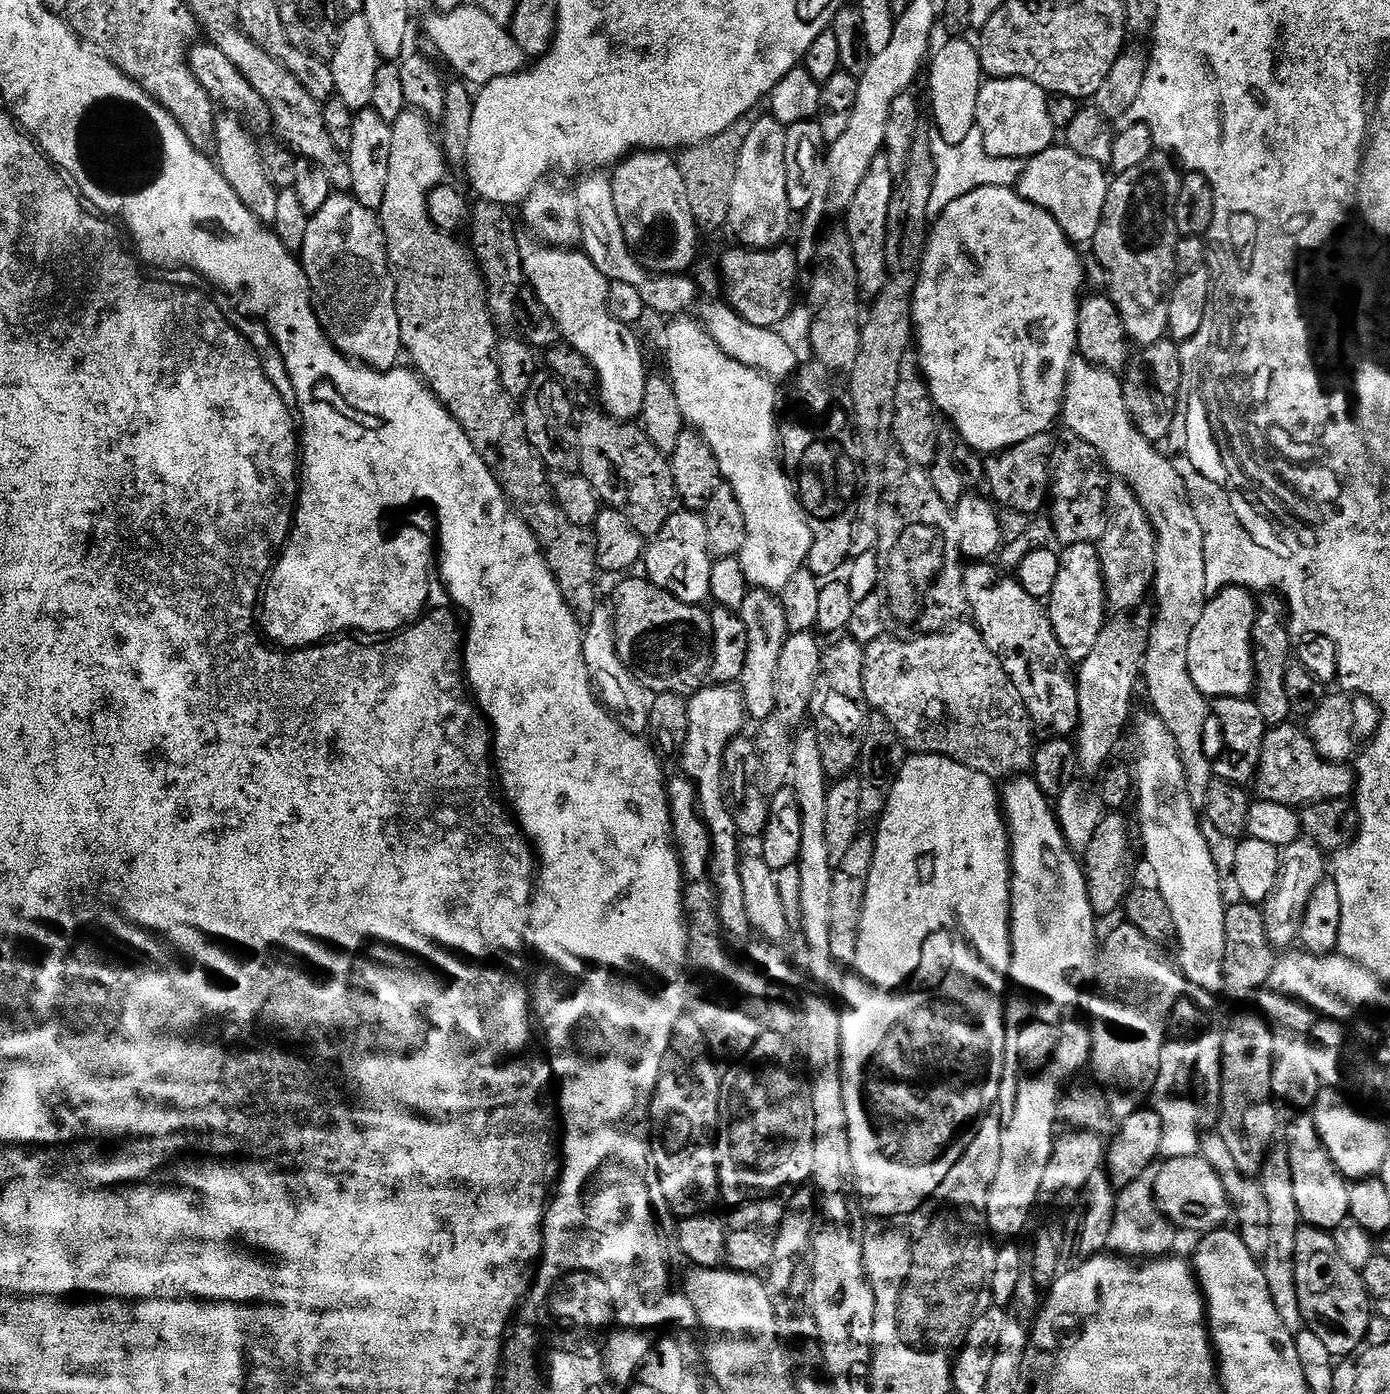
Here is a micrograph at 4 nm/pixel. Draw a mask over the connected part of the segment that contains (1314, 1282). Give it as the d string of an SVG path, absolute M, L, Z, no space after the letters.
M1301 1225L1295 1239L1295 1284L1298 1286L1298 1300L1307 1329L1318 1335L1333 1358L1344 1360L1353 1357L1352 1354L1367 1341L1374 1304L1359 1269L1347 1265L1342 1260L1329 1231L1312 1225Z

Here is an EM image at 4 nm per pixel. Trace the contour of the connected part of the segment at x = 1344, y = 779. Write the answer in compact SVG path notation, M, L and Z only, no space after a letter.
M1295 722L1269 727L1264 734L1254 792L1266 802L1299 809L1322 800L1346 800L1356 791L1356 774L1347 763L1328 760L1314 746L1307 731Z

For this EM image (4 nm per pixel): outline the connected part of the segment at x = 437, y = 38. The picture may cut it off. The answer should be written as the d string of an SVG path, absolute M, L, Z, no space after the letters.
M461 6L453 12L435 14L428 20L428 36L456 71L459 79L472 86L483 86L499 76L509 76L525 67L524 51L514 42L511 31L477 6Z

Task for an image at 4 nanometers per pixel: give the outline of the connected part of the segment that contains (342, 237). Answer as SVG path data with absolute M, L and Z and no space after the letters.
M333 194L326 202L326 206L322 206L322 210L313 213L308 219L306 241L303 243L300 251L300 261L304 266L304 272L307 274L308 283L313 290L314 307L320 324L336 349L351 360L360 361L380 371L388 371L395 367L399 363L398 358L402 356L403 351L401 326L398 323L396 308L396 282L392 276L391 264L388 262L388 249L384 246L384 231L380 229L377 213L373 209L362 206L356 201L355 196L351 194Z

